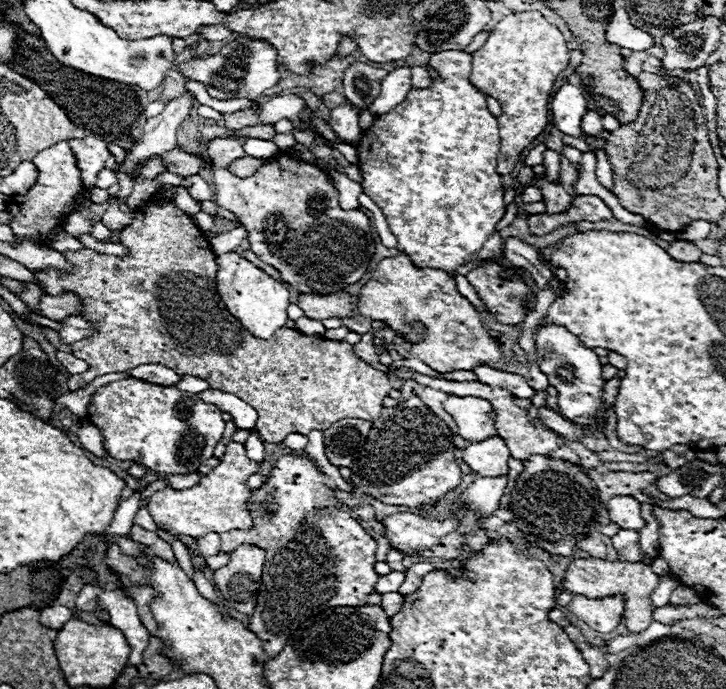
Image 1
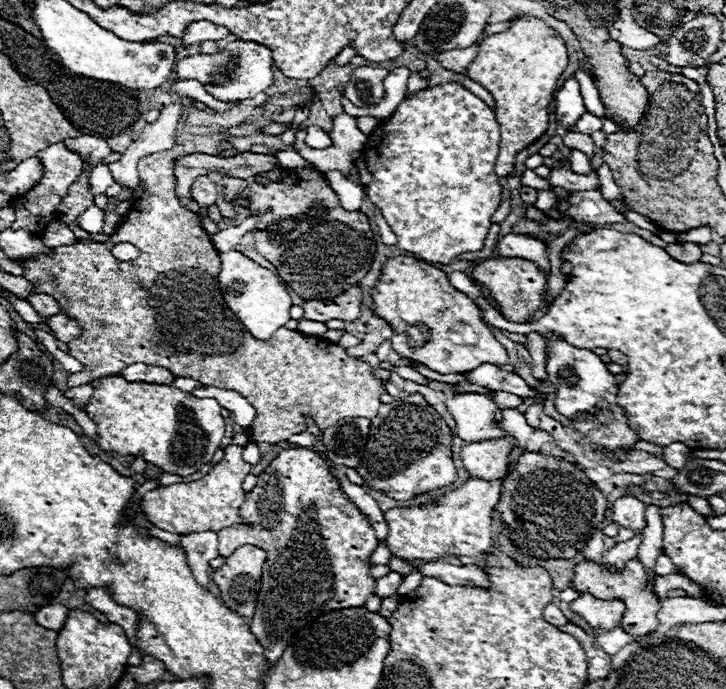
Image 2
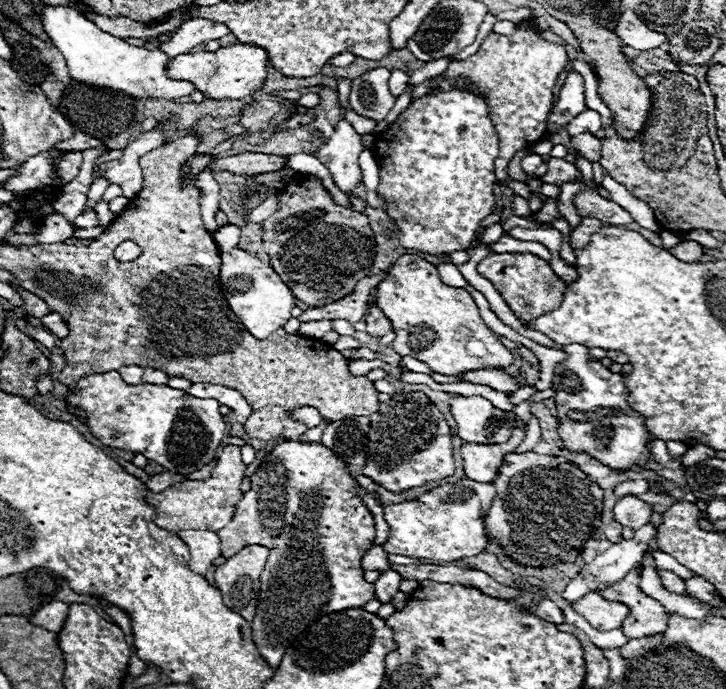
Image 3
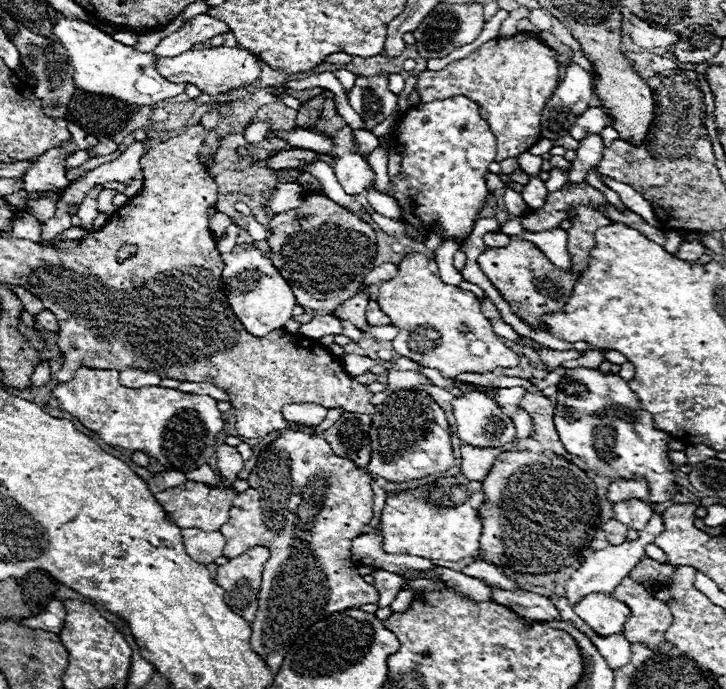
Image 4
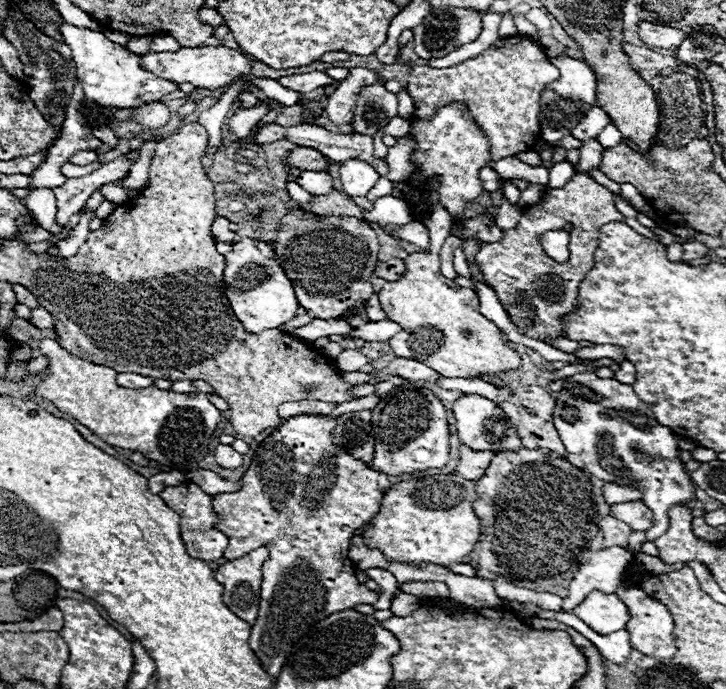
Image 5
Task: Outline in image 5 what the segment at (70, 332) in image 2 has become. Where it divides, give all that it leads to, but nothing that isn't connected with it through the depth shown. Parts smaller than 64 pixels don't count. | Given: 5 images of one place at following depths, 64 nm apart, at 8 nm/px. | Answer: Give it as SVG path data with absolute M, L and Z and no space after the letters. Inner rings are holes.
M42 306L32 310L30 314L30 324L34 324L36 328L52 328L54 330L54 318L50 312L46 312Z

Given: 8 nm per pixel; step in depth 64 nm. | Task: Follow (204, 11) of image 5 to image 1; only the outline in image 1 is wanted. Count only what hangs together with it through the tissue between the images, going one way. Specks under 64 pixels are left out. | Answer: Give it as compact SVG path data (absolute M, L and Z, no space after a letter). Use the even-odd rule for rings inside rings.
M216 24L216 26L200 26L198 34L206 40L224 40L226 36L230 36L230 30L226 26Z

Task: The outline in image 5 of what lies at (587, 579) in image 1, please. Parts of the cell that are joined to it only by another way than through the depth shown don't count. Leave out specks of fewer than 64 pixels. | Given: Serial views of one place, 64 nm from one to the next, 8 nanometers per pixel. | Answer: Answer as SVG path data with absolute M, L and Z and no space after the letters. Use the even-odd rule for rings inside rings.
M622 582L622 586L616 590L616 596L628 606L630 620L626 624L626 630L630 634L630 646L642 654L654 656L656 660L670 660L676 654L676 644L672 638L674 630L674 620L668 608L654 598L650 598L642 588L632 586L630 582Z

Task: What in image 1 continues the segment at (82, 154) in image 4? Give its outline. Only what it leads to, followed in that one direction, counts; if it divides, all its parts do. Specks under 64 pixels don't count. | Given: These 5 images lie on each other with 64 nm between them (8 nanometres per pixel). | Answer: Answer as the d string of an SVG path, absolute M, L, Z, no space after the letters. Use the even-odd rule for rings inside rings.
M58 142L56 146L42 150L32 162L40 170L42 180L38 180L26 194L12 194L6 210L12 216L10 228L16 238L28 238L32 242L42 242L42 236L44 236L44 244L48 244L50 232L56 228L62 228L64 220L70 214L70 208L74 206L76 198L82 194L84 186L80 180L78 160L72 154L72 148L68 146L68 142Z

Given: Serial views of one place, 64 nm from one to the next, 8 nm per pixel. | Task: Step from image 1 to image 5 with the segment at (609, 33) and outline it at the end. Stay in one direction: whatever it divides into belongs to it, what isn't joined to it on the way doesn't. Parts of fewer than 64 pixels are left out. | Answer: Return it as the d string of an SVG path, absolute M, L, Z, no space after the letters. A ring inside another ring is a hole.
M638 22L638 36L648 48L662 48L662 50L676 50L686 34L678 28L668 28L650 22Z

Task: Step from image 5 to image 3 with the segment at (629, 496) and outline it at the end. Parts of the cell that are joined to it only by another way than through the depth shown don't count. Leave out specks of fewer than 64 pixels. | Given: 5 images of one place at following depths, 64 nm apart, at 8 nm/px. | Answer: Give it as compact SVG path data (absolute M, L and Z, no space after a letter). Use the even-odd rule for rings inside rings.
M628 480L620 486L616 486L616 496L622 498L622 496L640 496L640 494L646 494L648 492L648 482L646 480Z

